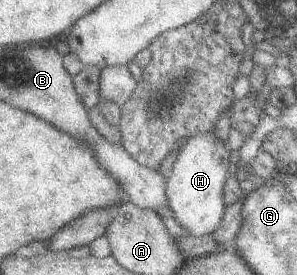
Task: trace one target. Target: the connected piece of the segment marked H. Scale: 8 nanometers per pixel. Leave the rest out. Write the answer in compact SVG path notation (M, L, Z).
M213 131L184 139L176 153L174 164L166 176L164 194L173 217L188 235L211 235L221 223L225 211L223 184L229 174L229 153Z

